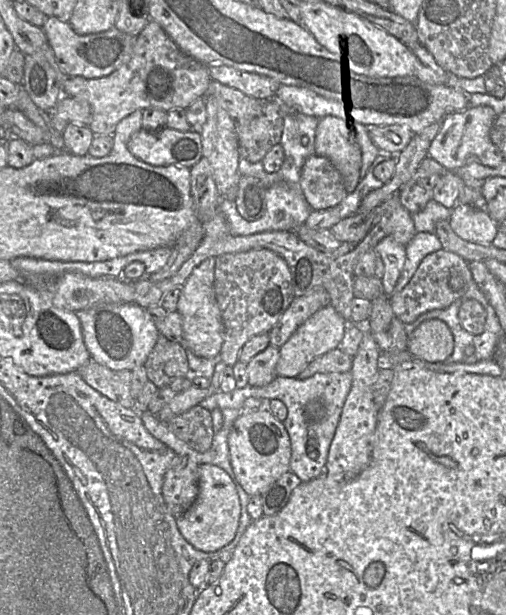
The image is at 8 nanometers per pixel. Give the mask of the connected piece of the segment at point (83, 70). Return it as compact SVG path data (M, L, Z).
M48 17L42 29L59 69L69 77L94 79L111 74L128 61L136 41L136 37L121 32L116 27L96 34L79 35L69 22L60 21L56 17Z

